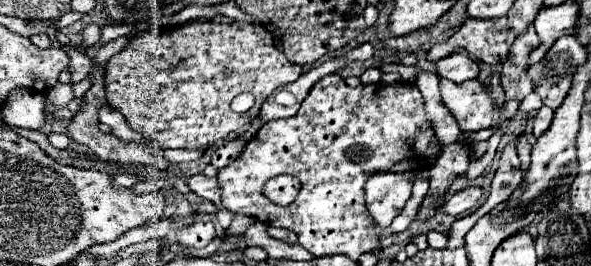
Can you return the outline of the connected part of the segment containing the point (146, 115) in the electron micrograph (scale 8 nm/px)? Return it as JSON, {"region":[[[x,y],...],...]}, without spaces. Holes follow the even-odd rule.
{"region":[[[189,22],[171,30],[143,32],[143,36],[135,36],[119,54],[111,56],[105,66],[105,98],[111,108],[119,110],[127,118],[135,132],[155,140],[161,148],[207,150],[249,124],[259,114],[263,100],[275,88],[295,82],[299,74],[301,68],[291,64],[283,52],[277,50],[273,37],[261,24]],[[243,92],[253,94],[255,104],[245,114],[237,114],[231,110],[231,100]]]}

